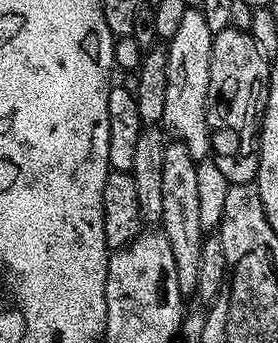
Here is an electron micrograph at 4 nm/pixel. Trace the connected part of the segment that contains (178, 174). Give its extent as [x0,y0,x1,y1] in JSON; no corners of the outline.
[160,140,205,297]

